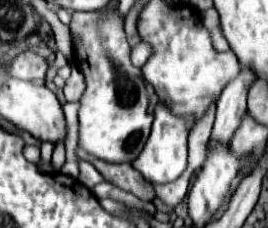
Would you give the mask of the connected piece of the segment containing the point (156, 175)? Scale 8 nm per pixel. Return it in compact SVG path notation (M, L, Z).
M157 102L151 136L149 136L143 152L139 154L139 158L133 162L133 168L137 172L141 172L145 180L149 180L153 184L165 184L165 182L177 180L187 168L187 136L189 136L193 124L195 124L193 116L187 116L187 118L173 116L173 112L163 102Z

